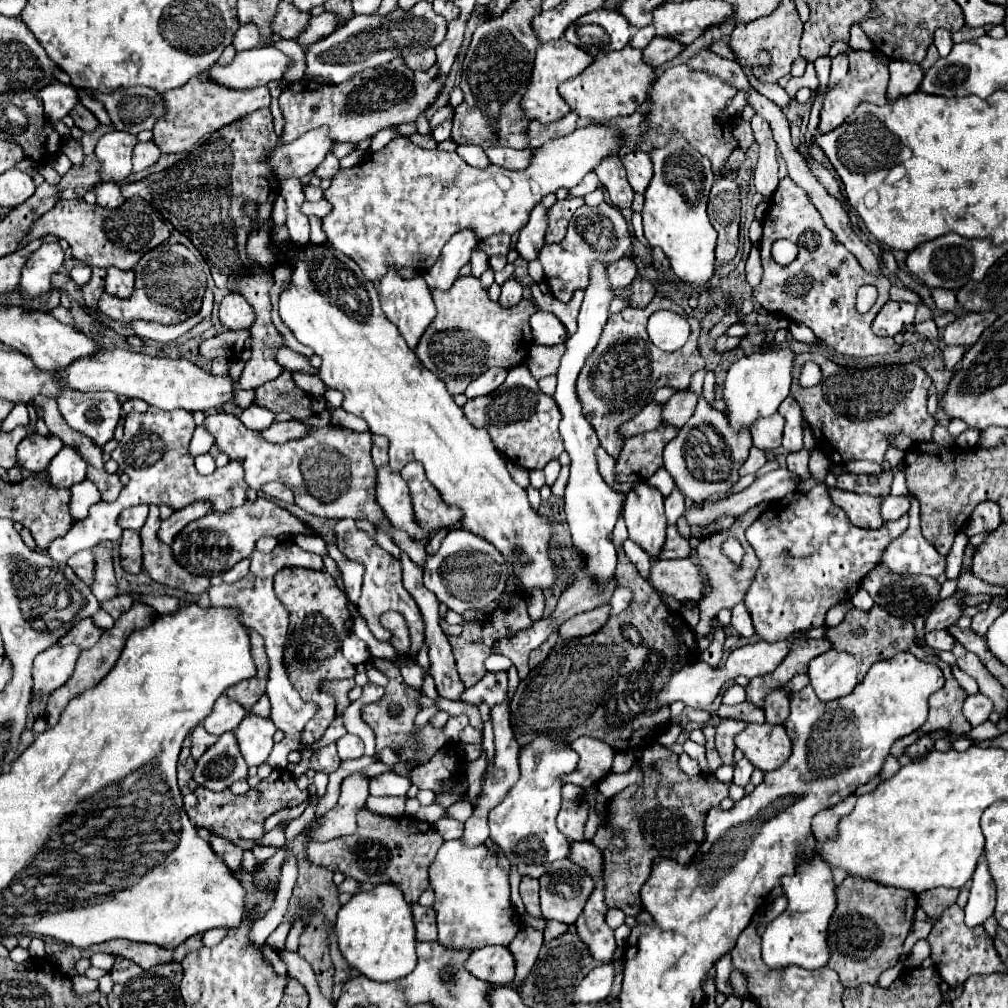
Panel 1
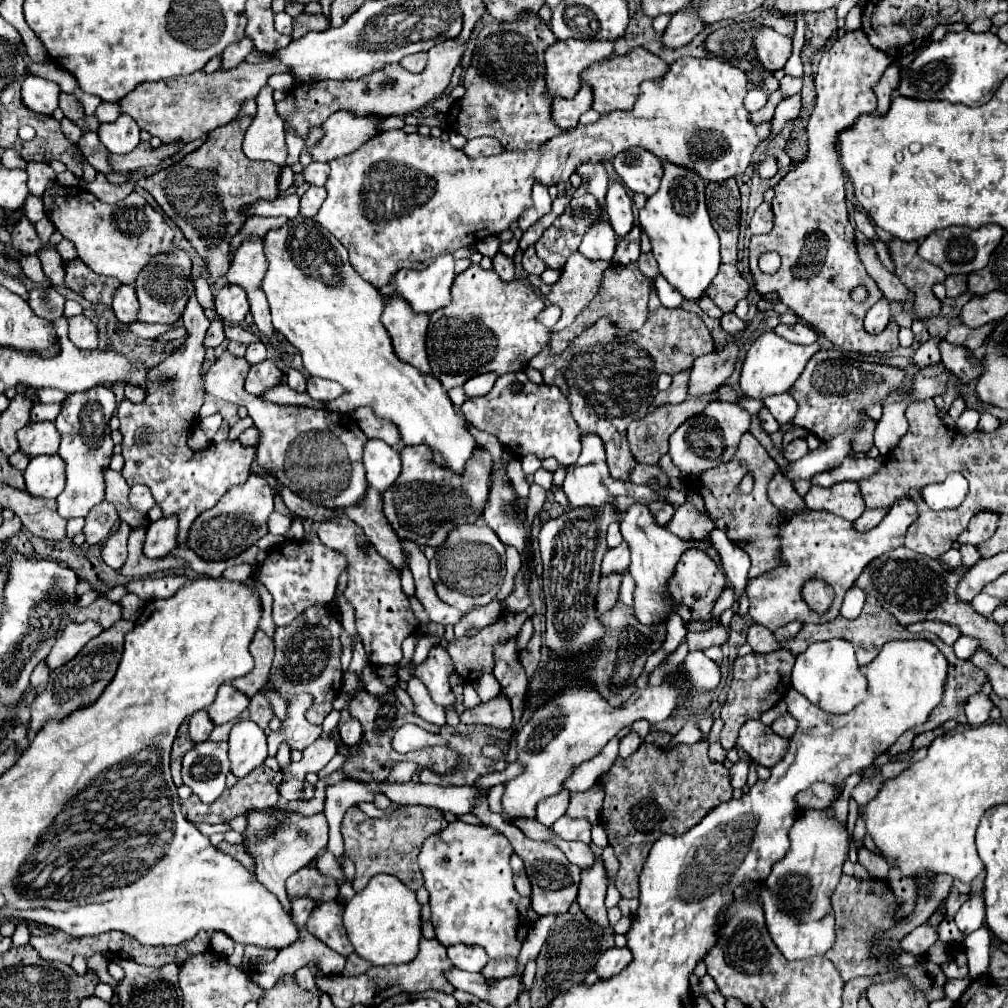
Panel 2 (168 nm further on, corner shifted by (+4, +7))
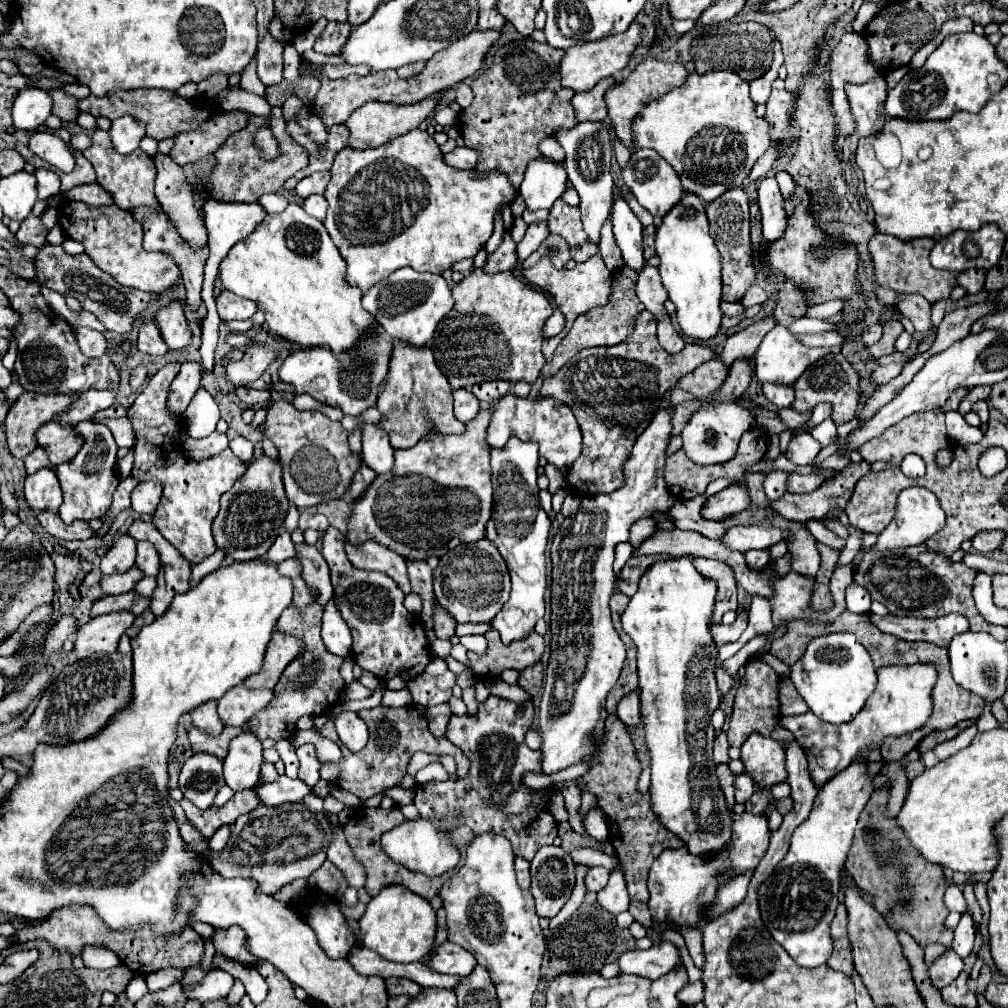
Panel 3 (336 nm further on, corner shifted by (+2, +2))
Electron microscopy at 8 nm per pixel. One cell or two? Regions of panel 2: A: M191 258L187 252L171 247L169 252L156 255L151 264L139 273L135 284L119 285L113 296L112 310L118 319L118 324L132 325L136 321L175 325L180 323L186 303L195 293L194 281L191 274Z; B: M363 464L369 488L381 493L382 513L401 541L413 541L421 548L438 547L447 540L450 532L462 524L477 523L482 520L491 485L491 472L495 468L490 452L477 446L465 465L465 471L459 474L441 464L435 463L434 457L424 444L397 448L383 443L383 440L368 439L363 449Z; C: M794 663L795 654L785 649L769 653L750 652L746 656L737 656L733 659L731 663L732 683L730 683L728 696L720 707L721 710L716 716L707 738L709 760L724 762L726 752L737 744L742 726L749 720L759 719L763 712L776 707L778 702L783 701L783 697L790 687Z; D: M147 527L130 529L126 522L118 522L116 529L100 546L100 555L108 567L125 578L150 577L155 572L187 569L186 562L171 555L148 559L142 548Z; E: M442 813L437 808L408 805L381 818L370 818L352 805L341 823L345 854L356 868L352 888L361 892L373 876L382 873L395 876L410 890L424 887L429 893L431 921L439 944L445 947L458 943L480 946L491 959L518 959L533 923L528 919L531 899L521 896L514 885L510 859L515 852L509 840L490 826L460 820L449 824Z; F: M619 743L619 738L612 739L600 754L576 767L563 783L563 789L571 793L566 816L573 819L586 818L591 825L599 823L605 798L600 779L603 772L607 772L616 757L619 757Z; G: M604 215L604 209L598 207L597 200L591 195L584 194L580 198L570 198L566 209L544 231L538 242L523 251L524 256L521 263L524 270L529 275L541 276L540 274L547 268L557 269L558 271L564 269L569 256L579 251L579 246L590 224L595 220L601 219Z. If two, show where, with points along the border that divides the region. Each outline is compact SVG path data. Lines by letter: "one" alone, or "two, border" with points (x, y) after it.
A: two, border (133, 284), (138, 301), (138, 320)
B: two, border (399, 448), (399, 474), (388, 487), (380, 492)
C: two, border (717, 716), (722, 721), (719, 742), (727, 750)
D: two, border (131, 529), (126, 544), (127, 556), (122, 566), (116, 570)
E: two, border (448, 825), (433, 833), (421, 845), (417, 854), (417, 864), (422, 874), (424, 886)
F: two, border (599, 782), (597, 781), (585, 790), (571, 793)
G: two, border (535, 245), (535, 253), (548, 267)

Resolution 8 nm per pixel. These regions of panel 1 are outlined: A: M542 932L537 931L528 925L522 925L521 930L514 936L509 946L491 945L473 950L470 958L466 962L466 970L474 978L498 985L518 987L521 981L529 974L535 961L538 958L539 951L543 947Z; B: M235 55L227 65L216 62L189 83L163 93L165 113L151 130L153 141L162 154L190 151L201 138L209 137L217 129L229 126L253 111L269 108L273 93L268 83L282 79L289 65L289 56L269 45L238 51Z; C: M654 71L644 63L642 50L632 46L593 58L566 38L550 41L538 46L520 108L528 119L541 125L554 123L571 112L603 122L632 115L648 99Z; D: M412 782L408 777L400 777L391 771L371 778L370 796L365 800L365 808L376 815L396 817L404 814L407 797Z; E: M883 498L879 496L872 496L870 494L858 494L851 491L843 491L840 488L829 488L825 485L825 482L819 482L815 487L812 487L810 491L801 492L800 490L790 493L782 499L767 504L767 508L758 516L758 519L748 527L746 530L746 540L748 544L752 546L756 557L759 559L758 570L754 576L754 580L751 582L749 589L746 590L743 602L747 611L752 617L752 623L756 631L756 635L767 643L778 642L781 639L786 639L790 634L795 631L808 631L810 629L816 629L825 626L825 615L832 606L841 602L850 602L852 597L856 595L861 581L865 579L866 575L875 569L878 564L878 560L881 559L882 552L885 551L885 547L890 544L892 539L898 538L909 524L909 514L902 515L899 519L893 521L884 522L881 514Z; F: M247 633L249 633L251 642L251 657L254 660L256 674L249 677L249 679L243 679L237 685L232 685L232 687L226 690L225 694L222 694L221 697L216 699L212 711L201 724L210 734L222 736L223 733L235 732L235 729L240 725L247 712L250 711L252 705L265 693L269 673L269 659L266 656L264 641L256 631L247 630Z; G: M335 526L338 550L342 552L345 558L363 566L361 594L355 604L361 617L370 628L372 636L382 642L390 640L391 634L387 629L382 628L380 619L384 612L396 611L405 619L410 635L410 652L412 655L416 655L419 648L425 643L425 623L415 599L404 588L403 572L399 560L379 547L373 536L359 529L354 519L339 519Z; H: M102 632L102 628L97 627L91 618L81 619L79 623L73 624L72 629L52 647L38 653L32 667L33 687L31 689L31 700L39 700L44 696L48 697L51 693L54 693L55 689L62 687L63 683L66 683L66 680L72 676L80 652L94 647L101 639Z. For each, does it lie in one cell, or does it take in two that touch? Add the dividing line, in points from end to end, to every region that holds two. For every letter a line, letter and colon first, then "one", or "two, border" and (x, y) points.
A: two, border (509, 946), (508, 948), (514, 957), (515, 975), (512, 981), (514, 985)
B: two, border (206, 73), (214, 82), (235, 89), (267, 85)
C: two, border (593, 58), (578, 74), (564, 80), (557, 87), (561, 98), (571, 111)
D: two, border (370, 796), (387, 795), (404, 796)
E: two, border (829, 488), (829, 497), (854, 524), (872, 529), (879, 527), (885, 522)
F: two, border (224, 694), (235, 700), (246, 712)
G: one
H: two, border (55, 644), (61, 646), (74, 644), (80, 651)

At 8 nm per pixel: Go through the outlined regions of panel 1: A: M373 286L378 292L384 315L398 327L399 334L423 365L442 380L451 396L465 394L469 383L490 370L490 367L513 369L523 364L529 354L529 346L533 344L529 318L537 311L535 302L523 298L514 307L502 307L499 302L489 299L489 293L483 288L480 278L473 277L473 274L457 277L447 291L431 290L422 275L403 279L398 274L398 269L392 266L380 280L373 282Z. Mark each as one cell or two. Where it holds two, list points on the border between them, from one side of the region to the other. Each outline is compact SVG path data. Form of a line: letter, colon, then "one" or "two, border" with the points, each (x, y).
A: two, border (431, 290), (436, 313), (417, 340), (414, 349)

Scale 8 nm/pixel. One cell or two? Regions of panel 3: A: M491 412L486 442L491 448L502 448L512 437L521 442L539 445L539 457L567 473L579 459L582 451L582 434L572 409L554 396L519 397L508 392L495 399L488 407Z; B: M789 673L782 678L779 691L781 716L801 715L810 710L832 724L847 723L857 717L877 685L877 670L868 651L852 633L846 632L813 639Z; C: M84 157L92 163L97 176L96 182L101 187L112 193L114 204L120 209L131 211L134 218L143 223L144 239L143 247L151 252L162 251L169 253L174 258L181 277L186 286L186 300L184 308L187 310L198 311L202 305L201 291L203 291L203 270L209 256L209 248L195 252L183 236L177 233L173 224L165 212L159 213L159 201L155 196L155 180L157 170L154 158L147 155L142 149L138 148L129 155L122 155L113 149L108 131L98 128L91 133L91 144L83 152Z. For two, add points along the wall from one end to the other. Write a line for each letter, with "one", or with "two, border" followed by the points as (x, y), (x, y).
A: one
B: two, border (789, 676), (788, 678), (796, 692), (809, 709)
C: one

